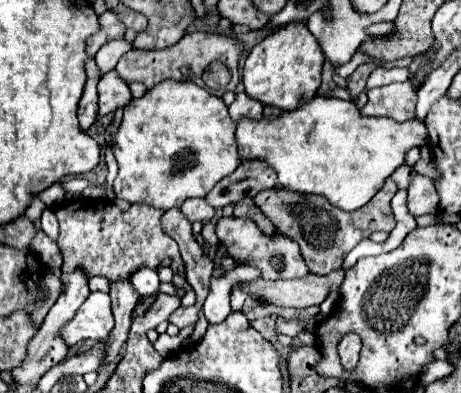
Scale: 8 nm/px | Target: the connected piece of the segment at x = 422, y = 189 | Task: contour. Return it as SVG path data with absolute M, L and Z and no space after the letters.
M417 174L407 190L409 190L407 208L411 216L417 218L421 214L439 214L439 194L429 178Z

